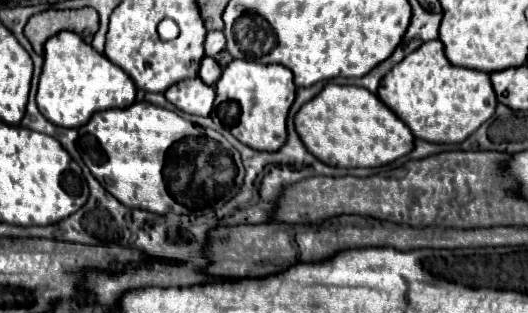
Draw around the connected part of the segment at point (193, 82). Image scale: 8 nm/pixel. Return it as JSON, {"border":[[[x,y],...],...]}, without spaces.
{"border":[[[188,78],[172,84],[164,92],[166,100],[176,108],[196,116],[209,116],[214,109],[215,89],[200,78]]]}

